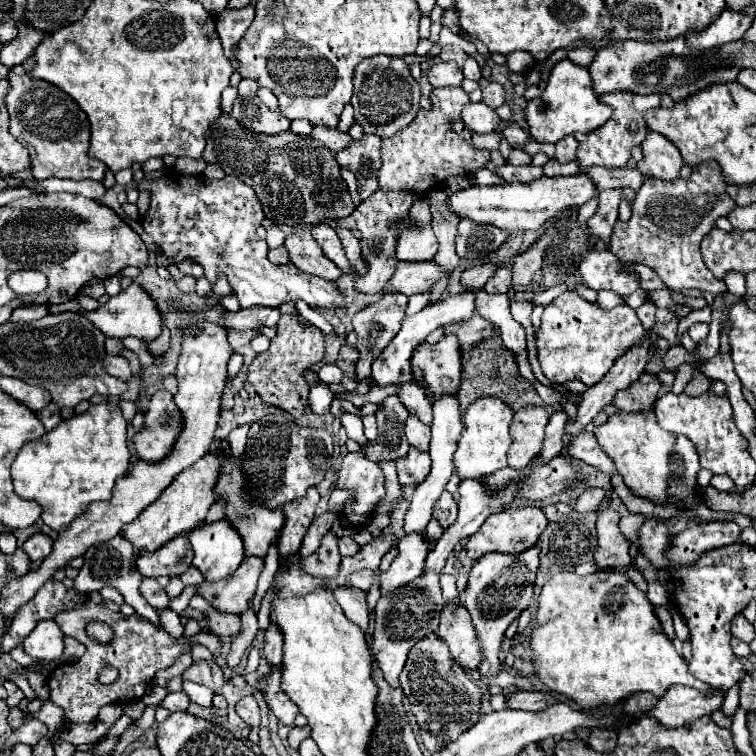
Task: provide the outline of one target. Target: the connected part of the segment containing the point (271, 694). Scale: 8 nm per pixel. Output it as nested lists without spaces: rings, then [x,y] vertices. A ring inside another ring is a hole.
[[[272,668],[270,670],[270,676],[264,680],[264,686],[266,686],[266,704],[268,708],[276,714],[276,718],[282,722],[282,724],[294,724],[294,718],[298,716],[298,706],[292,704],[292,700],[288,700],[288,696],[282,692],[280,688],[280,668]]]

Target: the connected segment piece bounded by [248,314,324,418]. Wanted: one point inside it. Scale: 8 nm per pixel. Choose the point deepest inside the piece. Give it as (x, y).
(278, 375)

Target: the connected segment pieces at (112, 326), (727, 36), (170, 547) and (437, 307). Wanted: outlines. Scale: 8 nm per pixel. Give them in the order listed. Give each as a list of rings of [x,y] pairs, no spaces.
[[[132,282],[126,290],[122,290],[120,294],[112,296],[104,306],[100,306],[96,312],[84,311],[77,302],[77,299],[68,300],[61,304],[51,304],[48,306],[48,313],[58,314],[66,311],[80,313],[90,322],[94,322],[106,336],[112,336],[112,338],[126,338],[126,336],[134,336],[134,338],[140,338],[144,342],[150,342],[150,340],[156,340],[160,336],[160,310],[156,306],[156,302],[150,298],[150,294],[136,282]]]
[[[724,10],[720,14],[720,18],[716,22],[712,22],[706,30],[698,32],[688,32],[686,40],[690,46],[698,48],[698,50],[706,50],[706,48],[716,48],[722,46],[726,42],[734,42],[740,40],[744,36],[744,32],[750,28],[752,18],[744,16],[742,12],[732,12],[732,10]]]
[[[178,536],[158,548],[158,552],[146,552],[136,560],[136,568],[142,576],[158,578],[158,576],[180,576],[192,566],[194,550],[188,536]]]
[[[460,292],[456,296],[448,296],[446,300],[438,302],[438,304],[430,304],[424,310],[420,310],[414,316],[406,316],[402,322],[402,330],[394,336],[394,340],[390,342],[388,348],[384,348],[384,352],[374,360],[372,364],[372,378],[378,386],[386,386],[386,384],[402,384],[402,382],[410,382],[410,352],[414,352],[414,348],[426,340],[426,336],[430,332],[434,332],[438,326],[446,326],[454,320],[466,320],[466,316],[470,316],[470,312],[476,312],[474,306],[474,294],[472,292]]]

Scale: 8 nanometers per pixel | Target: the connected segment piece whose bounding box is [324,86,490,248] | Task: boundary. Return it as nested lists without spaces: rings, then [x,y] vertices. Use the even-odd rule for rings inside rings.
[[[446,86],[446,88],[434,88],[432,94],[430,94],[430,100],[432,100],[432,108],[430,110],[420,110],[418,116],[406,128],[402,128],[400,132],[396,132],[390,138],[382,138],[382,148],[380,148],[382,168],[378,172],[378,190],[368,200],[364,200],[350,216],[346,216],[342,220],[324,220],[324,224],[330,224],[332,228],[344,226],[348,230],[358,230],[362,234],[360,244],[362,244],[362,248],[366,248],[366,246],[370,246],[370,240],[374,240],[374,236],[378,236],[378,232],[382,232],[382,228],[386,228],[386,224],[390,224],[390,220],[396,220],[396,216],[406,216],[406,212],[412,206],[412,200],[416,200],[416,198],[422,196],[422,180],[426,176],[430,176],[434,182],[440,184],[448,176],[456,176],[456,174],[470,176],[476,170],[480,170],[480,168],[486,166],[486,162],[490,160],[488,158],[490,152],[488,150],[476,150],[474,146],[470,146],[462,136],[458,136],[450,128],[450,122],[452,120],[458,120],[462,108],[470,102],[468,100],[468,94],[460,86]]]

